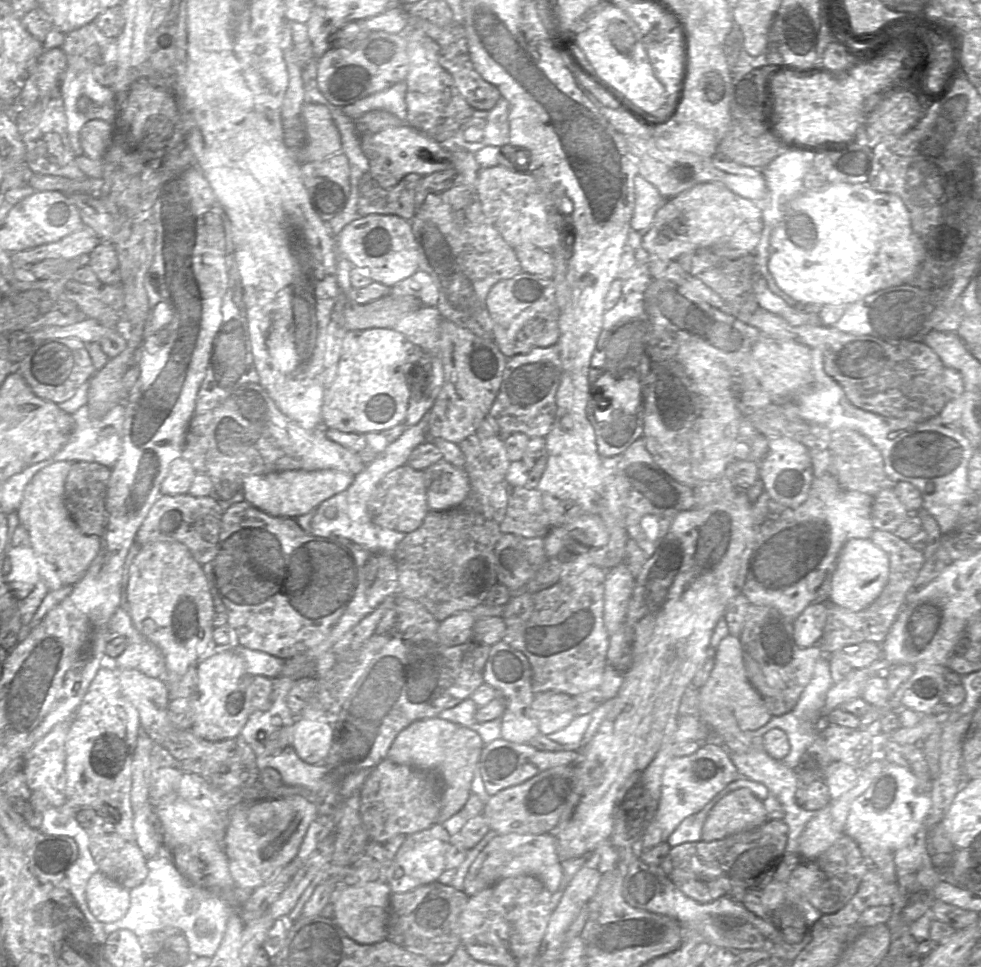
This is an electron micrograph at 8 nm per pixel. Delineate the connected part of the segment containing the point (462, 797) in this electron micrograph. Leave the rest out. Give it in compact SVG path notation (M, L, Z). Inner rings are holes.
M432 718L403 732L392 746L390 764L425 770L443 781L443 817L447 820L458 814L467 804L472 792L476 772L485 748L480 734L461 724Z

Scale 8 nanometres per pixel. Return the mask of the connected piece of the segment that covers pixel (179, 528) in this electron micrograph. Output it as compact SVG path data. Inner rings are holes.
M189 494L158 496L136 533L134 546L146 547L160 542L177 543L198 565L210 564L219 541L224 512L210 497L191 497Z

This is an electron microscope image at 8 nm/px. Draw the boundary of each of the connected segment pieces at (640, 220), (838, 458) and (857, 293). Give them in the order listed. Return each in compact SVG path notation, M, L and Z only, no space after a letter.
M641 176L634 181L634 212L630 230L645 232L663 206L661 194Z
M836 428L832 436L832 447L837 470L849 490L880 494L891 484L890 473L881 450L861 433L851 428Z
M830 181L819 193L799 193L776 231L771 249L771 271L778 285L799 302L849 306L883 288L906 282L922 259L917 226L903 199L868 181Z

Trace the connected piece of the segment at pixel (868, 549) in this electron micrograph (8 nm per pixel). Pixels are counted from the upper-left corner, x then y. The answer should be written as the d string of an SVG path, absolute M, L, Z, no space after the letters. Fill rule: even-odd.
M856 537L849 541L829 583L829 600L852 609L865 608L882 593L892 573L892 556L872 537Z

